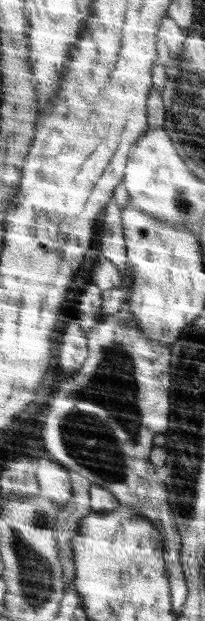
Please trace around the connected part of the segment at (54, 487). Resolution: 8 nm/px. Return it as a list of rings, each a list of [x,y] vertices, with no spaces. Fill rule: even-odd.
[[[42,456],[38,460],[36,476],[40,478],[40,488],[46,492],[46,496],[52,502],[56,502],[56,507],[60,506],[60,510],[62,510],[72,496],[68,470],[64,466],[52,462],[50,458]]]

